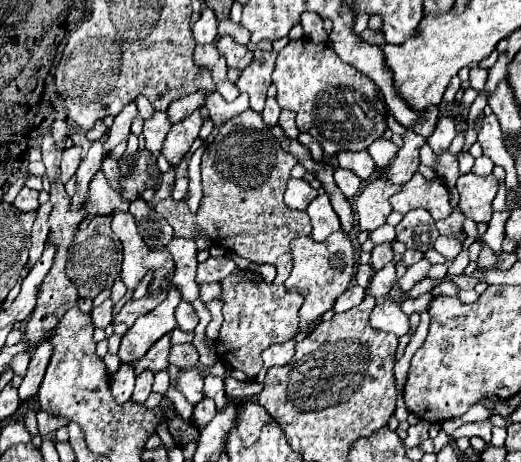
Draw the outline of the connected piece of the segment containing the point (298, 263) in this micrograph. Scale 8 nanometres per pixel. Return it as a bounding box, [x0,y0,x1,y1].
[285,230,355,330]

